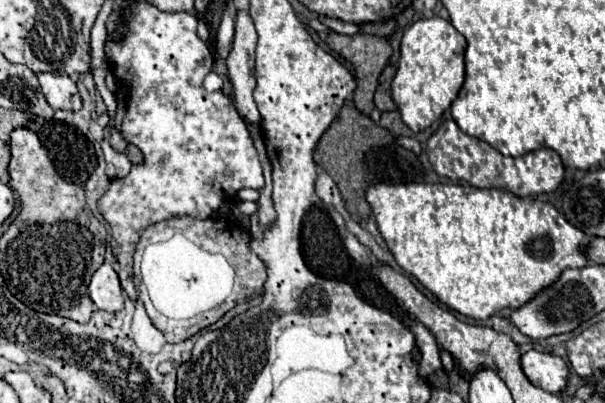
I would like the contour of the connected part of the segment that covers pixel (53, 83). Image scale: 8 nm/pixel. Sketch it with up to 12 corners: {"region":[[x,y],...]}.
{"region":[[40,73],[52,109],[78,111],[78,87],[66,73]]}

